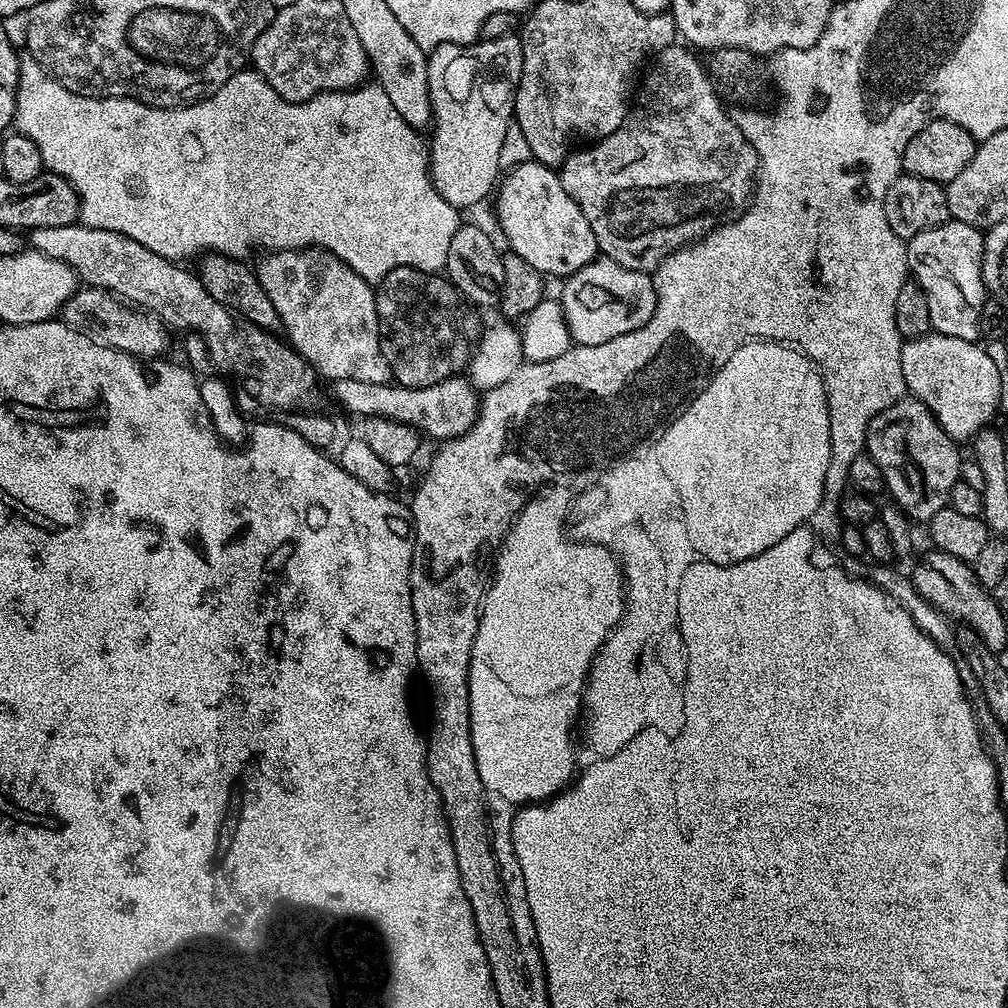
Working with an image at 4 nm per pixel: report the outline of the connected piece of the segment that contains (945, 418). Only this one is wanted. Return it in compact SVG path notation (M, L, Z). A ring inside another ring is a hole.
M931 331L927 336L919 336L913 340L904 340L900 345L902 350L902 378L904 387L915 399L923 402L931 410L934 418L942 428L957 442L971 441L974 436L993 423L992 415L996 408L1001 407L1000 377L1001 368L990 358L987 347L974 340L963 340L947 336L941 332Z

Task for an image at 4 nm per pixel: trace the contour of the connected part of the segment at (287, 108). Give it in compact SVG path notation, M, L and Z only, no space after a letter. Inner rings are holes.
M30 54L20 56L20 73L18 74L18 90L16 91L16 118L14 121L15 131L21 132L23 136L29 136L34 142L34 146L38 146L38 150L42 154L42 162L44 163L47 171L54 173L55 176L66 178L72 183L72 187L76 189L76 195L80 198L80 219L79 223L84 224L86 227L97 227L102 230L114 230L126 234L126 238L134 238L134 242L138 242L142 246L146 246L146 250L150 250L154 254L158 254L162 258L171 260L173 262L184 262L187 256L193 258L199 257L201 253L207 250L212 254L219 254L221 256L231 256L233 260L243 261L244 255L247 254L248 248L264 248L260 250L283 250L286 248L324 248L328 252L335 251L336 255L344 259L346 263L352 265L352 269L358 272L363 280L369 282L379 282L383 280L384 275L390 274L393 266L414 266L418 272L427 272L429 274L436 274L441 271L440 267L443 266L447 260L450 260L450 253L452 250L452 239L454 234L459 230L462 217L461 213L450 202L442 198L435 189L435 184L432 181L429 172L429 149L426 147L425 141L420 141L417 129L411 128L406 122L402 122L402 114L398 114L398 110L394 110L394 105L391 104L390 98L386 98L386 90L382 90L379 84L375 82L365 83L363 86L355 89L351 94L318 94L309 100L302 102L290 102L284 100L278 95L272 87L268 85L260 77L260 73L255 70L241 70L233 74L231 80L224 83L224 87L219 88L215 94L205 96L203 100L195 103L188 104L185 108L177 108L175 110L153 110L148 104L139 102L130 102L127 96L80 96L76 92L70 91L66 86L62 86L54 79L49 72L42 67L37 60Z

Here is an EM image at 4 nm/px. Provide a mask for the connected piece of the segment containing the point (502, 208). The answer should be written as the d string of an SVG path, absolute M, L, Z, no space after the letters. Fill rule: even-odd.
M530 159L516 168L507 169L495 189L495 198L496 220L500 223L505 238L508 239L507 247L514 254L518 254L518 258L530 262L530 266L534 266L534 270L538 270L545 277L570 277L578 270L582 270L582 266L597 259L598 249L594 230L590 230L590 222L586 222L586 214L582 214L578 202L574 202L574 198L566 194L555 167Z

